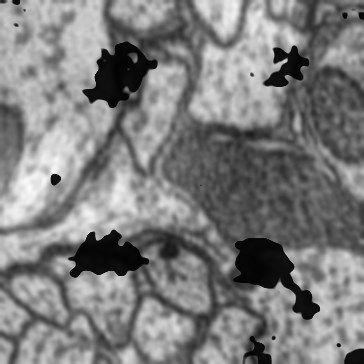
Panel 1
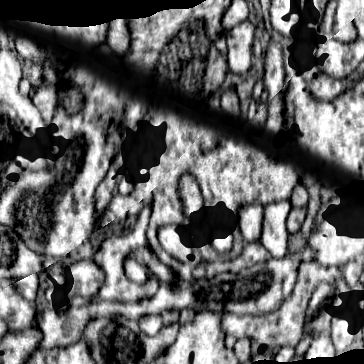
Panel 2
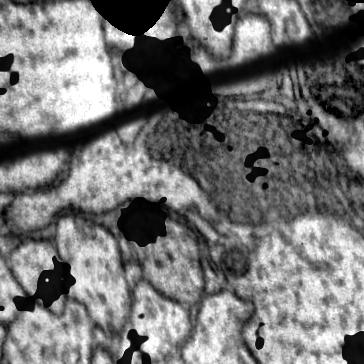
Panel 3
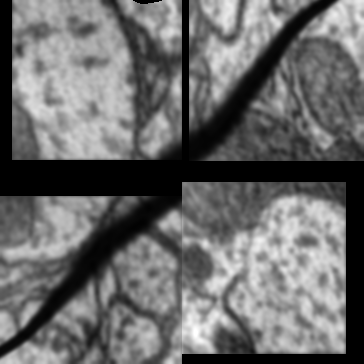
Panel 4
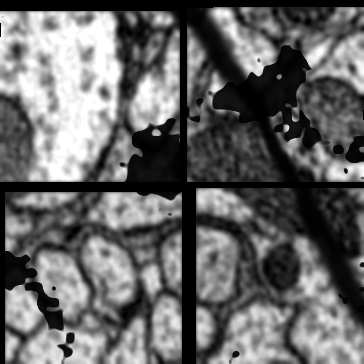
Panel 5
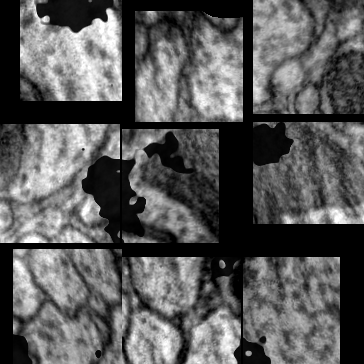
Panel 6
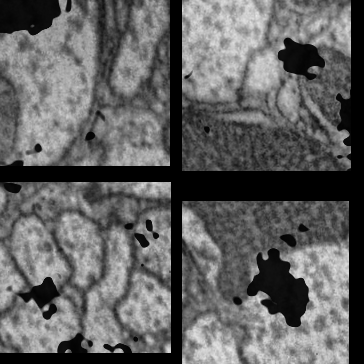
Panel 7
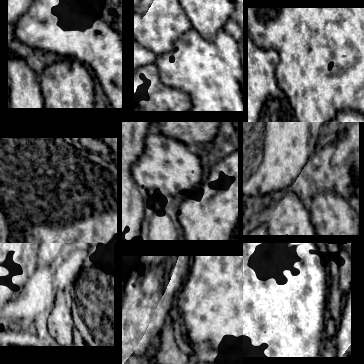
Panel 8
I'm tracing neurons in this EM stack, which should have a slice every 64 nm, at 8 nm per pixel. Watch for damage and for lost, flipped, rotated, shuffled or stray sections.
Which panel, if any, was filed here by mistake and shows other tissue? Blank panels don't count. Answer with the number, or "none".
2

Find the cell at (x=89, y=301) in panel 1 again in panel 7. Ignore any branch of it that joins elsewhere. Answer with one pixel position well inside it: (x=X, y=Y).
(x=82, y=240)

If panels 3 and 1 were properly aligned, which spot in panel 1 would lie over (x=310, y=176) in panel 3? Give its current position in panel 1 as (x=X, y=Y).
(x=324, y=213)

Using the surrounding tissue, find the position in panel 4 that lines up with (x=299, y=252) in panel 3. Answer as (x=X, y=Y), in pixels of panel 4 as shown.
(x=276, y=225)

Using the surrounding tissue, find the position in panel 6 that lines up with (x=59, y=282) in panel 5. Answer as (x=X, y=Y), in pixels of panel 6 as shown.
(x=54, y=278)

